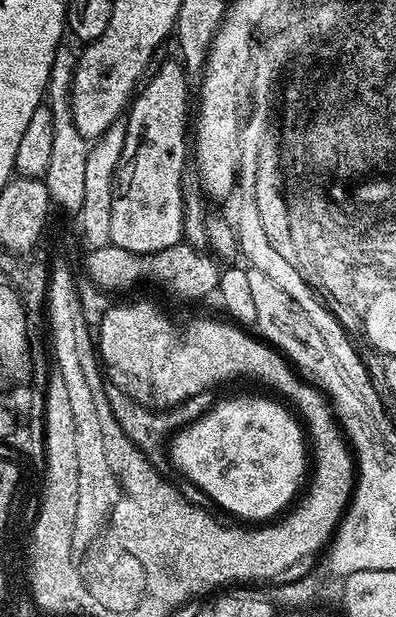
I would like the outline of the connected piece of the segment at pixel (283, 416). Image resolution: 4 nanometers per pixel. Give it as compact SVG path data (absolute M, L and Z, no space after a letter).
M264 396L221 399L205 416L179 429L170 440L170 464L194 487L201 488L222 511L237 516L240 522L268 522L279 517L297 499L306 480L310 460L306 455L305 429L279 399L271 399Z

